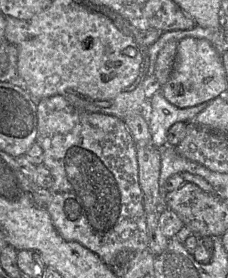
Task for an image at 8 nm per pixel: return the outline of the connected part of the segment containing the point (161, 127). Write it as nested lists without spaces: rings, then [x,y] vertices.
[[[161,91],[156,92],[149,100],[147,109],[151,144],[159,150],[165,147],[169,128],[177,122],[193,122],[207,104],[202,103],[189,108],[178,108],[171,104]]]

